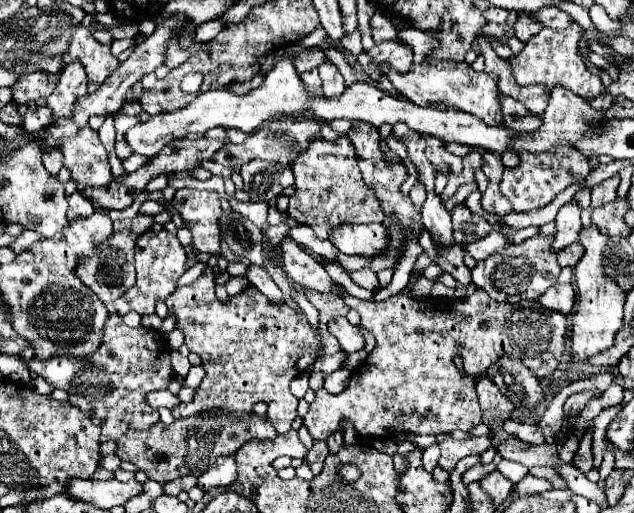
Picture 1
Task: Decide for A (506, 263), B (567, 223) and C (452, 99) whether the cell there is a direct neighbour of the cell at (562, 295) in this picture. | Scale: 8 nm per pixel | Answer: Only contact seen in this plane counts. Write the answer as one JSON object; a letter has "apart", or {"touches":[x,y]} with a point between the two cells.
{"A":{"touches":[545,291]},"B":"apart","C":"apart"}

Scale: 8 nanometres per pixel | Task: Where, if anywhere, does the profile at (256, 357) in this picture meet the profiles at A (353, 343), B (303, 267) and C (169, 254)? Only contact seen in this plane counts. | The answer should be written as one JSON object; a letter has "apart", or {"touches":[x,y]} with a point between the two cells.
{"A":{"touches":[331,333]},"B":{"touches":[311,288]},"C":{"touches":[171,294]}}

